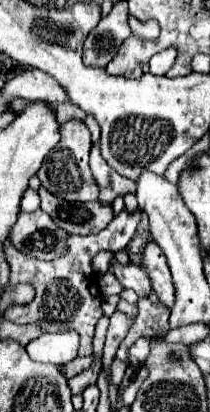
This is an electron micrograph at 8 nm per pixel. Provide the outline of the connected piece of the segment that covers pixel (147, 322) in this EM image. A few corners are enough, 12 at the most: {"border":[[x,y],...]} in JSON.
{"border":[[141,299],[141,313],[117,349],[129,361],[129,347],[141,337],[161,337],[169,327],[169,309]]}

